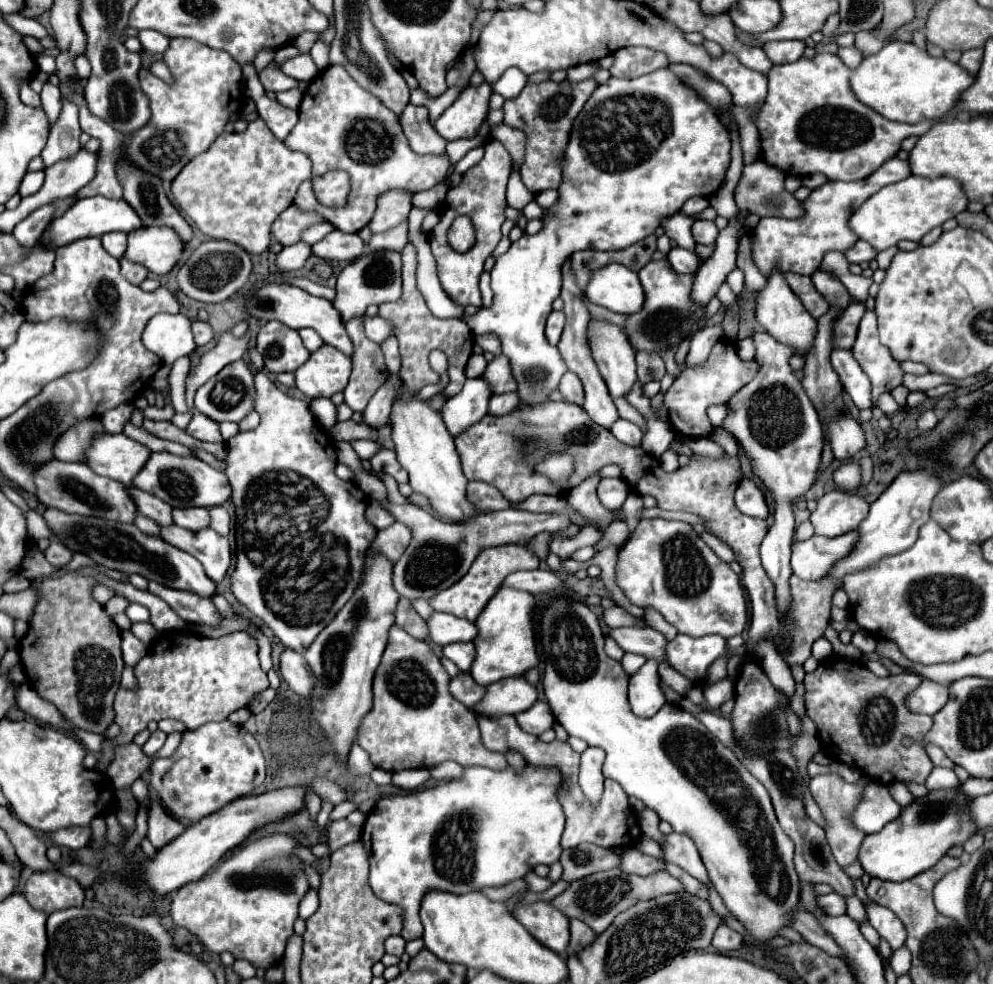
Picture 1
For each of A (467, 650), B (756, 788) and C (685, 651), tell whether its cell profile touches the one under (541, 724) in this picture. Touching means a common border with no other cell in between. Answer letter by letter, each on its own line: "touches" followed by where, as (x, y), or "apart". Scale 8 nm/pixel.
A: apart
B: touches (550, 708)
C: apart

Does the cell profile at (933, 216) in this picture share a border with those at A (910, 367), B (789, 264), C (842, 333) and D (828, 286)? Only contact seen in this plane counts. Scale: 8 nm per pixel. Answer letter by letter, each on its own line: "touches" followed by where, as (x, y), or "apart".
A: apart
B: touches (867, 199)
C: apart
D: apart

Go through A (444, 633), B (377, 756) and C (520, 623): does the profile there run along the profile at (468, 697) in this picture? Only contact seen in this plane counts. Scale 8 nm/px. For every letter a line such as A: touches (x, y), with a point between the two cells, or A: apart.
A: apart
B: touches (455, 697)
C: touches (475, 681)

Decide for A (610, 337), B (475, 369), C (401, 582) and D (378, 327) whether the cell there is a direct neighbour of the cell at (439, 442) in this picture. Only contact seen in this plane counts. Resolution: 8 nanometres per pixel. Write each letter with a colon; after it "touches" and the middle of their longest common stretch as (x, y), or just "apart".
A: apart
B: apart
C: touches (458, 523)
D: apart

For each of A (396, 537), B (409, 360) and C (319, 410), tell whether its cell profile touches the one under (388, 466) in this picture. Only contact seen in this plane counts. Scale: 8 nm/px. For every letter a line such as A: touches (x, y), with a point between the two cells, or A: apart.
A: apart
B: apart
C: apart

